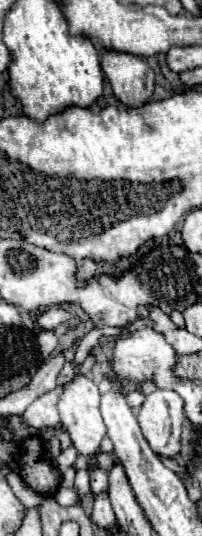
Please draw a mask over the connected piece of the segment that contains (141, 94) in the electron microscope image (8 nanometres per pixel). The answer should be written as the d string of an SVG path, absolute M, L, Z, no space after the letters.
M102 50L100 64L112 84L114 96L122 104L144 104L152 98L154 72L140 56L116 50Z

